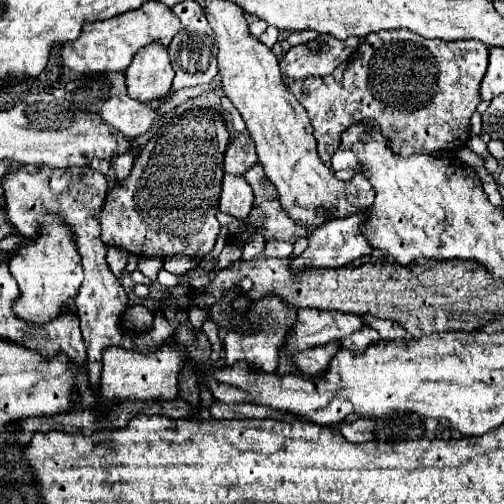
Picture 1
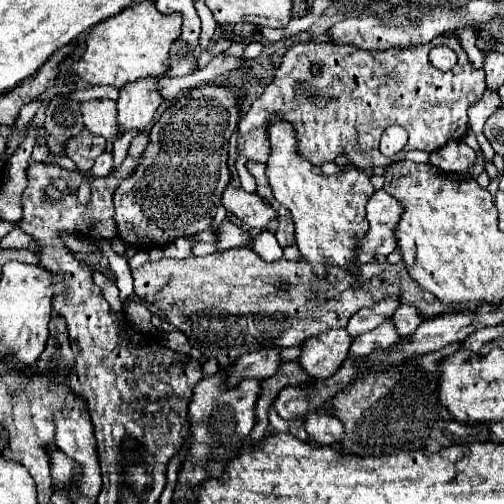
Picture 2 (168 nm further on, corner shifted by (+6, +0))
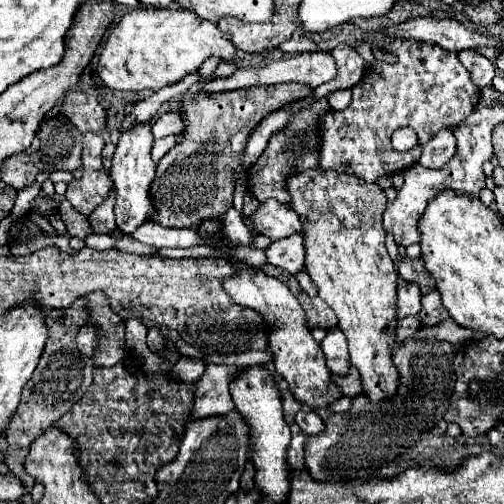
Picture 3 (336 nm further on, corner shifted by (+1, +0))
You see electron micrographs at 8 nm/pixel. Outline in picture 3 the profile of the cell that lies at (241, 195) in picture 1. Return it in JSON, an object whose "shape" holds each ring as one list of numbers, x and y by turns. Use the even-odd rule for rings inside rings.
{"shape":[[267,199,251,213,251,223,259,233,269,239,283,239,301,231,301,219,291,209,291,205,281,205,275,199]]}

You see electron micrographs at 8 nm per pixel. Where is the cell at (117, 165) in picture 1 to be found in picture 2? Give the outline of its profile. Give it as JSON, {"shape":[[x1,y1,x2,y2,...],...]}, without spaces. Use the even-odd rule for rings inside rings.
{"shape":[[138,133,138,135,132,139,132,143,130,143,128,155,130,155,130,157,140,157,140,155,144,153,146,145,148,145,148,133]]}

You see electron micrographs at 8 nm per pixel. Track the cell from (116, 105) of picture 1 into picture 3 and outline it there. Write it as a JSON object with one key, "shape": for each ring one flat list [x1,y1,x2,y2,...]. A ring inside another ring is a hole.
{"shape":[[81,91,65,95,61,113,67,115,81,133,99,133,107,127,107,111,103,109,103,105,95,97]]}

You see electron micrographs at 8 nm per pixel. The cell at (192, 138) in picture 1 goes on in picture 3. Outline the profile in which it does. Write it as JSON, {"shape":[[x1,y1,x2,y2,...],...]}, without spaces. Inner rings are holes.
{"shape":[[301,83,255,85,221,93,207,93,203,89,195,93,189,91,181,103,185,129,177,135,179,141,175,147,159,161,151,183,149,195,155,207,151,215,153,221,163,227,177,227,177,221,193,221,193,227,199,227,207,217,223,217,233,205,233,175,243,169,241,153,251,131,267,113,309,97,311,91,311,87]]}

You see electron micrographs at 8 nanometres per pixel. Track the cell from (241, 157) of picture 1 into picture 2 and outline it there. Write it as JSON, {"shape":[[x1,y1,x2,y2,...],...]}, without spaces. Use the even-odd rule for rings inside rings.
{"shape":[[434,37,428,45,416,45,416,47,394,47,390,51,362,51,352,45,332,45,332,43,296,43,288,49,288,53,282,57,280,67,274,73,272,83,266,87,266,91,252,103,250,111,240,119,238,123,238,155,244,155,246,159,254,159,260,163,266,163,266,157,270,155,270,143,266,137,266,125,272,117,282,117,282,121,290,121,294,125,294,133,298,137,298,153,306,155,306,159,314,165,324,165,328,161,334,161,338,155,346,155,346,165,358,167,358,169,370,169,370,167,386,167,394,157,384,157,378,149,380,135,388,125,400,125,408,131,408,143,402,149,402,153,420,149,432,153,434,149,440,149,446,141,460,141,468,131,468,107,482,97,486,89,484,71,474,69,468,63,466,53,460,47,460,41,456,37],[446,43,456,55,458,63,450,71,440,71,432,67,428,61,428,53,432,47],[318,63,320,73,312,75,310,67]]}

